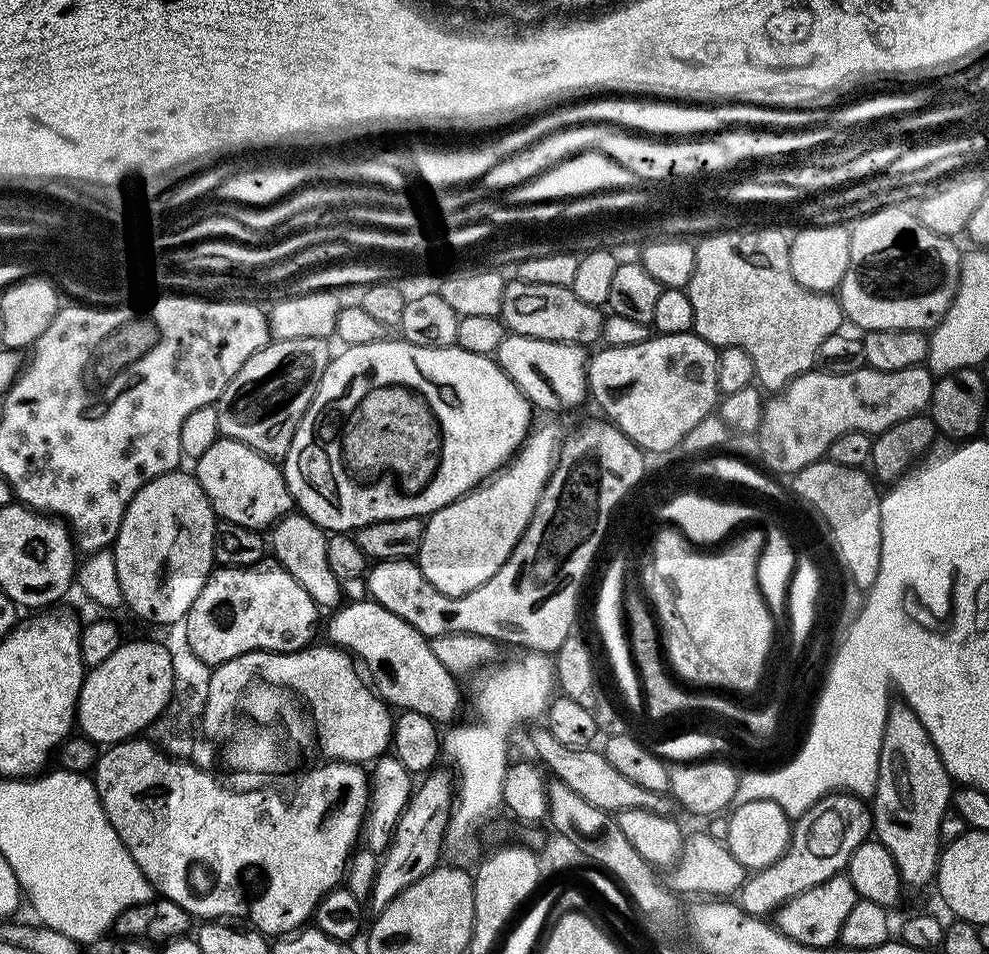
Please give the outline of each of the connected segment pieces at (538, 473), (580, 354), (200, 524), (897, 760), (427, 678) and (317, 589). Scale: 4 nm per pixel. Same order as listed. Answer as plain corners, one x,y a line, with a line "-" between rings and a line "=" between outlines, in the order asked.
554,425
533,427
515,455
491,479
427,517
418,563
424,577
439,592
465,596
498,574
538,506
538,498
556,465
561,443
562,432
=
515,334
505,335
494,354
500,369
512,379
514,386
518,386
518,390
533,409
545,408
548,412
576,408
584,399
586,401
589,399
587,382
589,357
589,353
579,344
550,342
542,338
526,338
=
184,470
162,474
134,494
120,523
114,545
118,586
121,587
123,603
134,615
153,620
156,624
179,625
183,621
190,606
194,606
194,598
198,598
206,578
214,570
212,551
217,519
212,503
206,498
195,475
188,473
187,476
=
903,702
893,703
882,734
870,816
872,812
875,839
890,850
890,858
894,858
898,866
900,882
905,889
924,888
933,883
942,851
942,814
950,810
953,791
954,781
918,714
=
371,598
345,603
329,616
332,617
328,620
327,643
343,648
359,661
371,687
385,704
396,710
417,712
437,722
450,719
459,710
457,677
438,662
429,637
414,630
410,622
402,622
398,614
390,614
390,610
375,604
=
293,510
287,516
277,520
270,529
270,552
274,555
275,563
281,564
294,579
314,598
321,609
332,610
341,603
340,580
334,578
330,570
330,562
326,559
326,542
328,536
325,529
319,528
309,516
299,510

